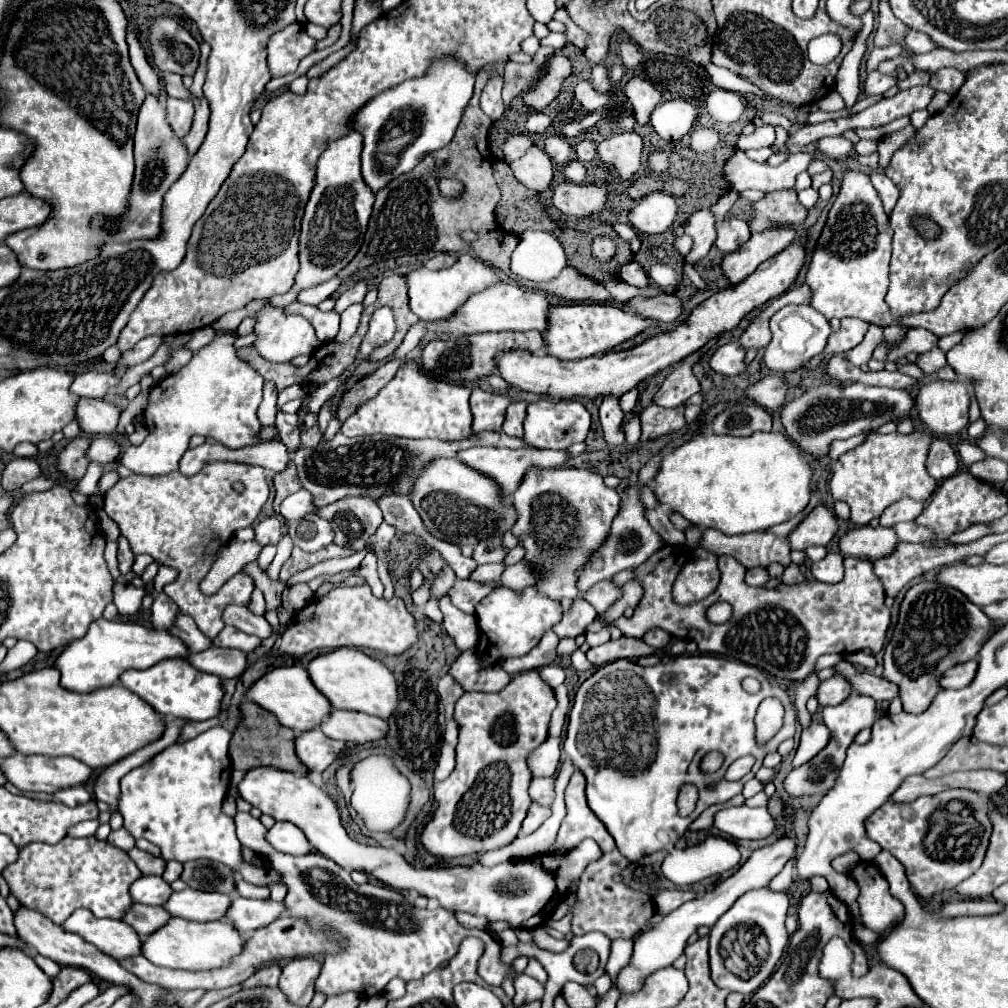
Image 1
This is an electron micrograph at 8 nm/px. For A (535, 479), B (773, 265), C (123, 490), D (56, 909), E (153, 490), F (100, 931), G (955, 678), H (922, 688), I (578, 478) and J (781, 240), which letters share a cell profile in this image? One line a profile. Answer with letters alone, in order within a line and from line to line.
A I
B
C E
D
F
G
H
J

